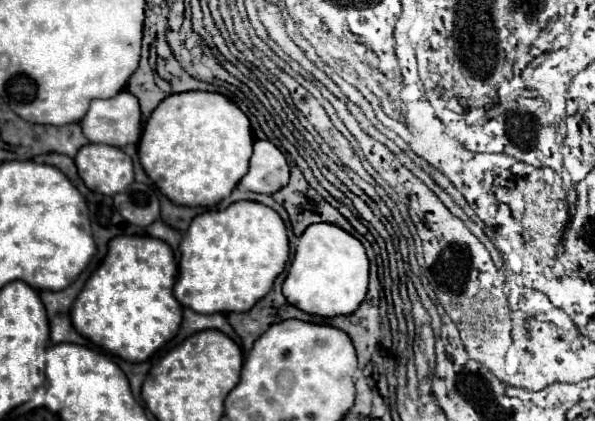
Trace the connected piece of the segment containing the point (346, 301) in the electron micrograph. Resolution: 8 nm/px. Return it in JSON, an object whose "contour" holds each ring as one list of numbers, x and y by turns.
{"contour":[[310,225,300,237,300,245,294,253,294,261,282,285,286,301,308,315,338,317,354,313,354,309,358,309,358,305,362,303,362,297,366,297,366,291,368,257,362,243,336,225]]}

